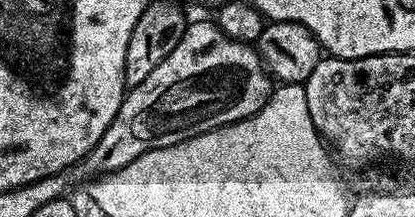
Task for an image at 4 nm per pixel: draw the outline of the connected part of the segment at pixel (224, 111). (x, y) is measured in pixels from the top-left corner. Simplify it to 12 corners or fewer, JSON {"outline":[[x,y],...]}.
{"outline":[[191,21],[77,163],[86,180],[266,103],[251,43]]}

